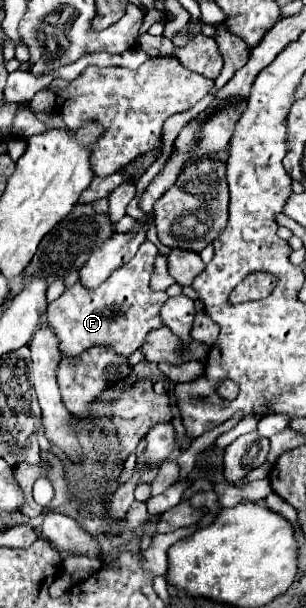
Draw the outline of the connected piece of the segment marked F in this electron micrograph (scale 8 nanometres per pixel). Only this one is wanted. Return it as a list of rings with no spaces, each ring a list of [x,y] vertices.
[[[145,240],[131,262],[113,272],[113,276],[109,276],[109,280],[105,280],[99,288],[89,292],[87,288],[81,288],[79,282],[75,282],[47,306],[47,324],[59,338],[61,356],[73,358],[97,344],[109,344],[117,352],[129,356],[145,344],[151,330],[163,326],[159,310],[169,296],[149,288],[149,278],[155,270],[155,256],[157,248]]]

